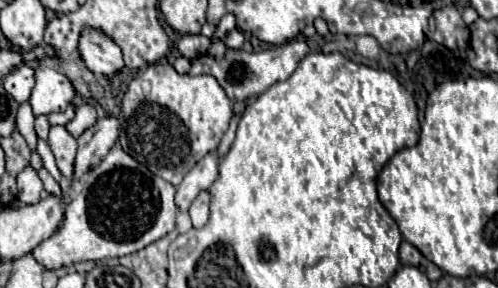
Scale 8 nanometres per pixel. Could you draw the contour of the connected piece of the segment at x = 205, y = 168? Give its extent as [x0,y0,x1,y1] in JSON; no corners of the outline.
[175,152,219,212]

